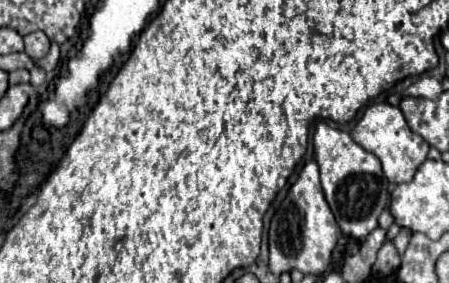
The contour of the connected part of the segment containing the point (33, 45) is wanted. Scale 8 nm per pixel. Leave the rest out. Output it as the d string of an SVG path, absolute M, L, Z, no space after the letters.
M32 32L32 34L28 34L28 36L24 36L24 42L26 42L26 54L30 54L30 58L34 58L34 60L40 60L40 58L44 58L46 54L48 54L48 50L50 50L50 40L48 40L48 36L44 34L44 32Z

